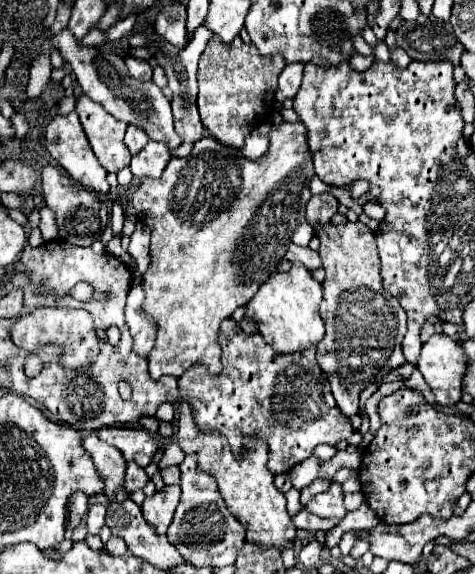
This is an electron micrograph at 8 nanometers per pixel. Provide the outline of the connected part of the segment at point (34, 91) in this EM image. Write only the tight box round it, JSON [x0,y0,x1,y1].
[26,28,182,150]

